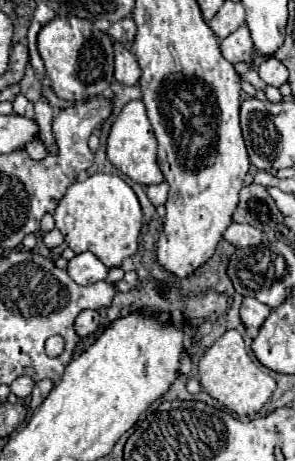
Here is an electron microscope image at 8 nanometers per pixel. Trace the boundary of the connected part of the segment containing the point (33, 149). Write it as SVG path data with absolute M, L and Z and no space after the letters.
M33 140L31 144L27 144L27 154L29 154L33 160L43 160L45 154L47 154L47 150L45 150L45 146L43 146L41 140Z

